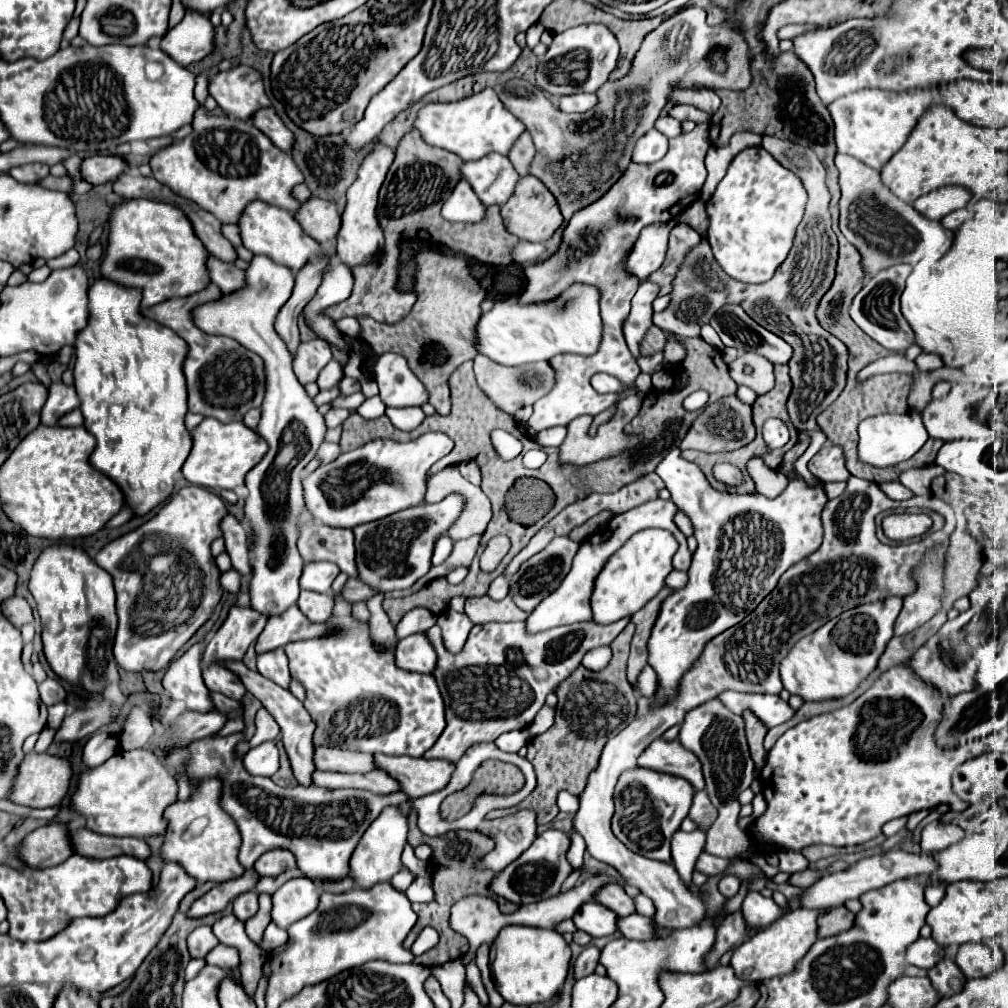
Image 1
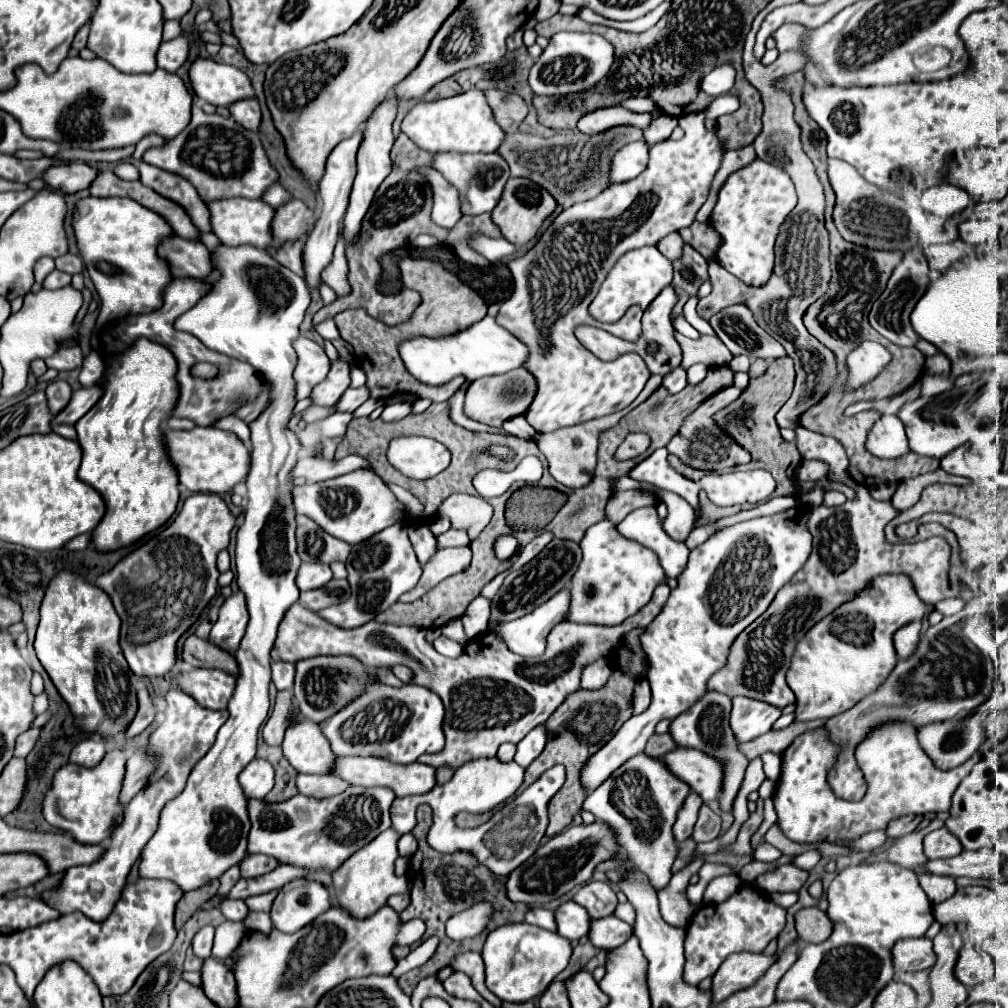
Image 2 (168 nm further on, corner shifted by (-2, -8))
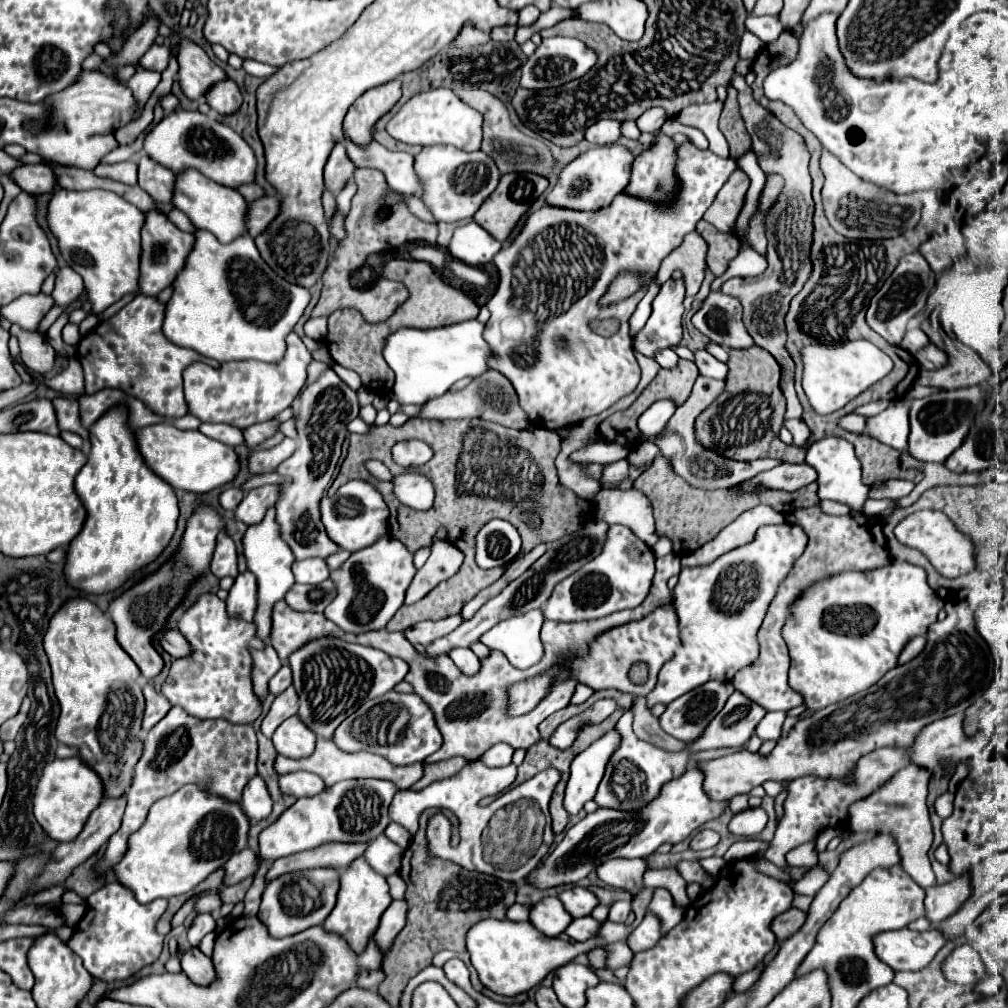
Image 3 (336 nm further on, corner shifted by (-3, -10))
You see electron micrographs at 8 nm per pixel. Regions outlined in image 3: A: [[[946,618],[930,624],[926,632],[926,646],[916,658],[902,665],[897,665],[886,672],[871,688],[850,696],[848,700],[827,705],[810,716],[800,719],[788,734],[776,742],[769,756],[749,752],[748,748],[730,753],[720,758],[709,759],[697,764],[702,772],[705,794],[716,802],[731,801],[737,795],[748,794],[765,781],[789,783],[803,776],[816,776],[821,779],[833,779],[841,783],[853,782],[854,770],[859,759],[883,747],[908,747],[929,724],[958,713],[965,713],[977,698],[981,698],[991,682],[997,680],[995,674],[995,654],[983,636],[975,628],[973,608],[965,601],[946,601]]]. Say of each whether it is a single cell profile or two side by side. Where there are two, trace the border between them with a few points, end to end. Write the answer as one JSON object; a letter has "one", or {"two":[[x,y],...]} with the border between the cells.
{"A":"one"}

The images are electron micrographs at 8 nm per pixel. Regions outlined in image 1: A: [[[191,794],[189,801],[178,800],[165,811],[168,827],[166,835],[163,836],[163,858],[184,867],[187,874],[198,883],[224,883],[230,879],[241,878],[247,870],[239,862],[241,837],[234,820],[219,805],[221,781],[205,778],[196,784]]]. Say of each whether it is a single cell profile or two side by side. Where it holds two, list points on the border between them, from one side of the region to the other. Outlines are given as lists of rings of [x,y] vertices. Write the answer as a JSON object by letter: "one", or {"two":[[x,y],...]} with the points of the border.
{"A":"one"}

